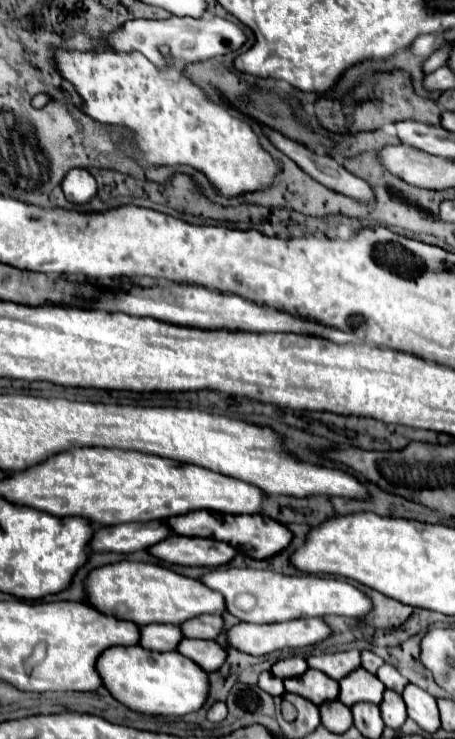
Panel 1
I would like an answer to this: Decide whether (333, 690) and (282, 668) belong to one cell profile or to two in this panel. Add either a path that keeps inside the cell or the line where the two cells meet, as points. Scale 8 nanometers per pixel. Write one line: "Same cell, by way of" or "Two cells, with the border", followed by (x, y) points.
Two cells, with the border (283, 680), (292, 677), (300, 677), (300, 675), (303, 675), (309, 668)

